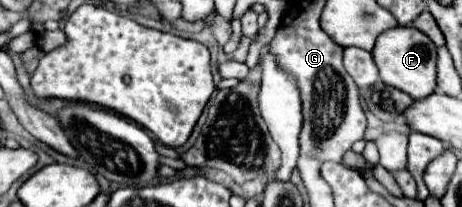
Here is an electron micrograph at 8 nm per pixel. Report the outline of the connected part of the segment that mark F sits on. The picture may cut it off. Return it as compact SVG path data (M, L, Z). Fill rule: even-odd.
M395 27L387 29L377 37L373 59L379 69L379 77L383 83L403 89L407 95L411 95L415 101L425 99L435 91L435 61L437 61L437 49L435 43L413 27Z

